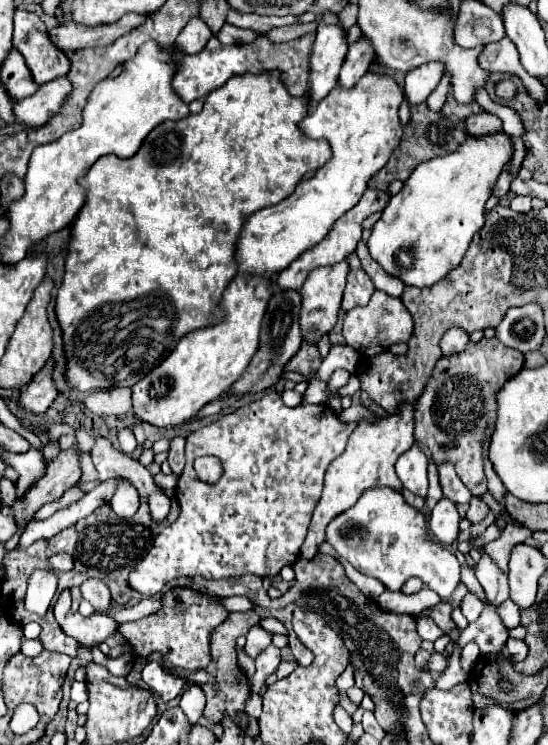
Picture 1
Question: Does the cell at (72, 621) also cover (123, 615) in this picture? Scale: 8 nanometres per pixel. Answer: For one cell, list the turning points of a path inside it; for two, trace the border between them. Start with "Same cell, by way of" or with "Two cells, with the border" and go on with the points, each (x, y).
Two cells, with the border (98, 612), (99, 614), (110, 616), (111, 618), (116, 620), (118, 624), (120, 624)

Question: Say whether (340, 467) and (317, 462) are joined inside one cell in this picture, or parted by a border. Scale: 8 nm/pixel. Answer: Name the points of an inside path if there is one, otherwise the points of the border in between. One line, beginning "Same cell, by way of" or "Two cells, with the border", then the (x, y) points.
Two cells, with the border (304, 541), (307, 537), (315, 508), (322, 496), (325, 472), (331, 465), (331, 462), (345, 451), (349, 436), (357, 429), (358, 423)

